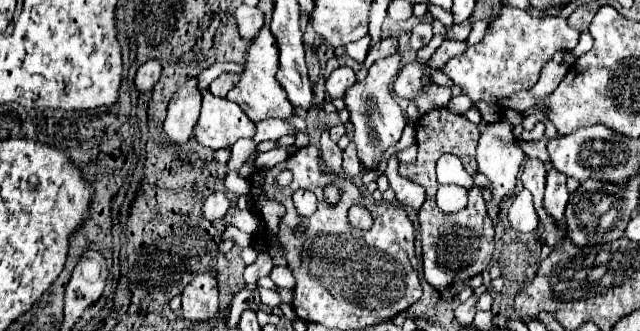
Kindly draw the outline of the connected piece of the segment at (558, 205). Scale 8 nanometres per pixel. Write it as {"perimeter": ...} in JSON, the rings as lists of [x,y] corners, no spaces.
{"perimeter":[[[550,168],[546,176],[546,196],[544,196],[544,210],[548,212],[558,226],[564,224],[564,208],[568,204],[568,188],[566,188],[566,176],[558,170]]]}

